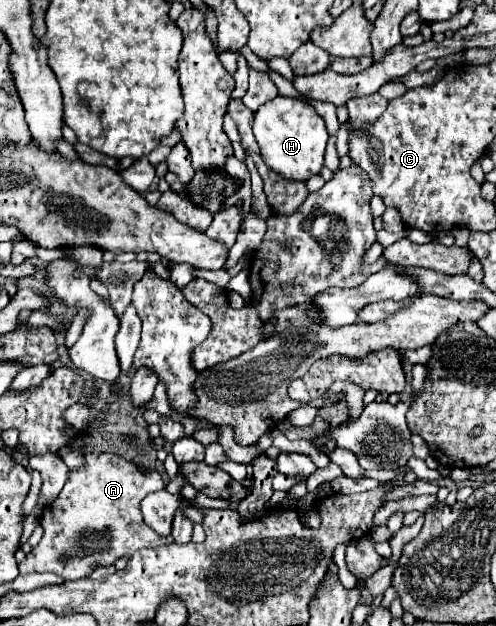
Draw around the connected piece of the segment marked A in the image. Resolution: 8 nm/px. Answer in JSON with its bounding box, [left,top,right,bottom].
[20,451,172,581]

